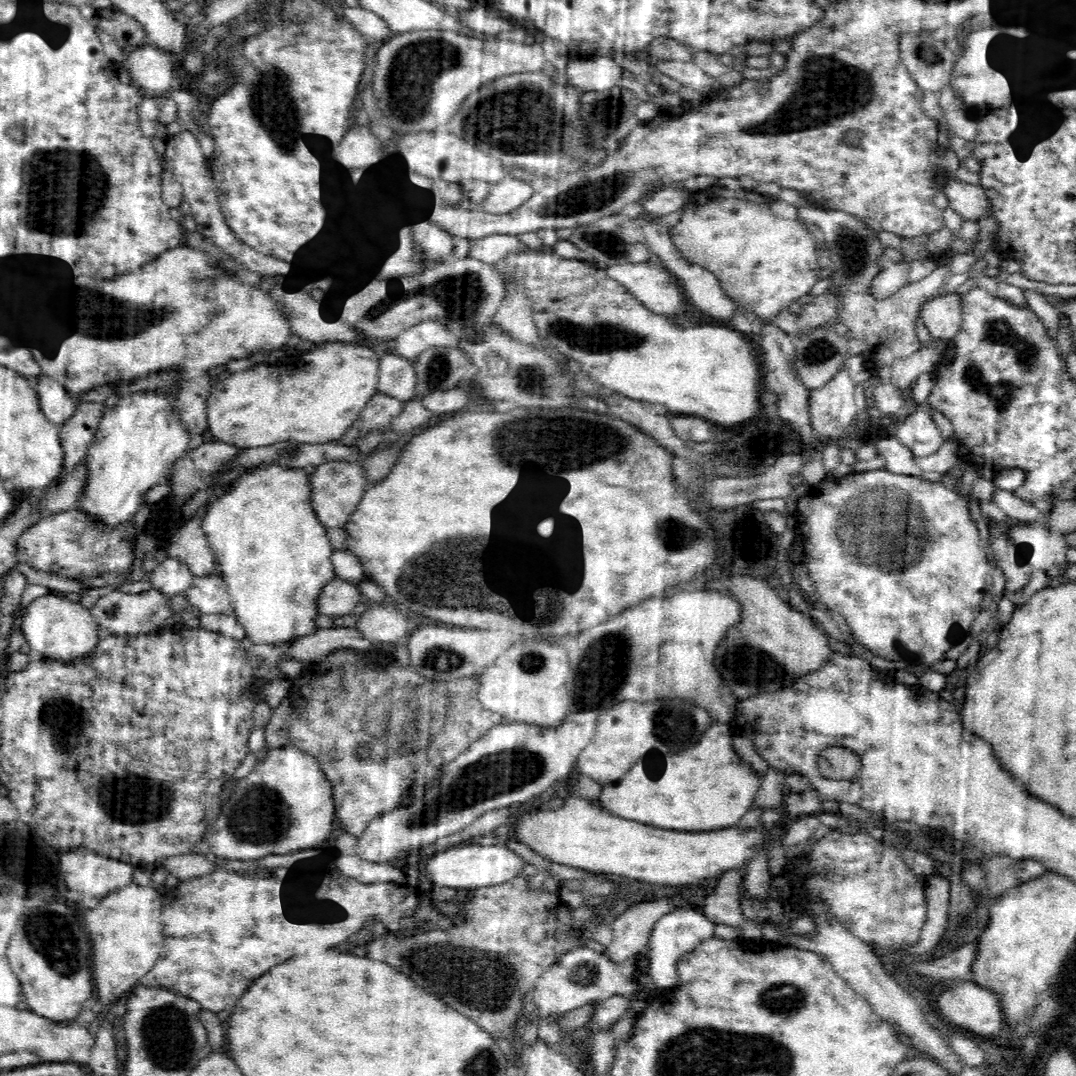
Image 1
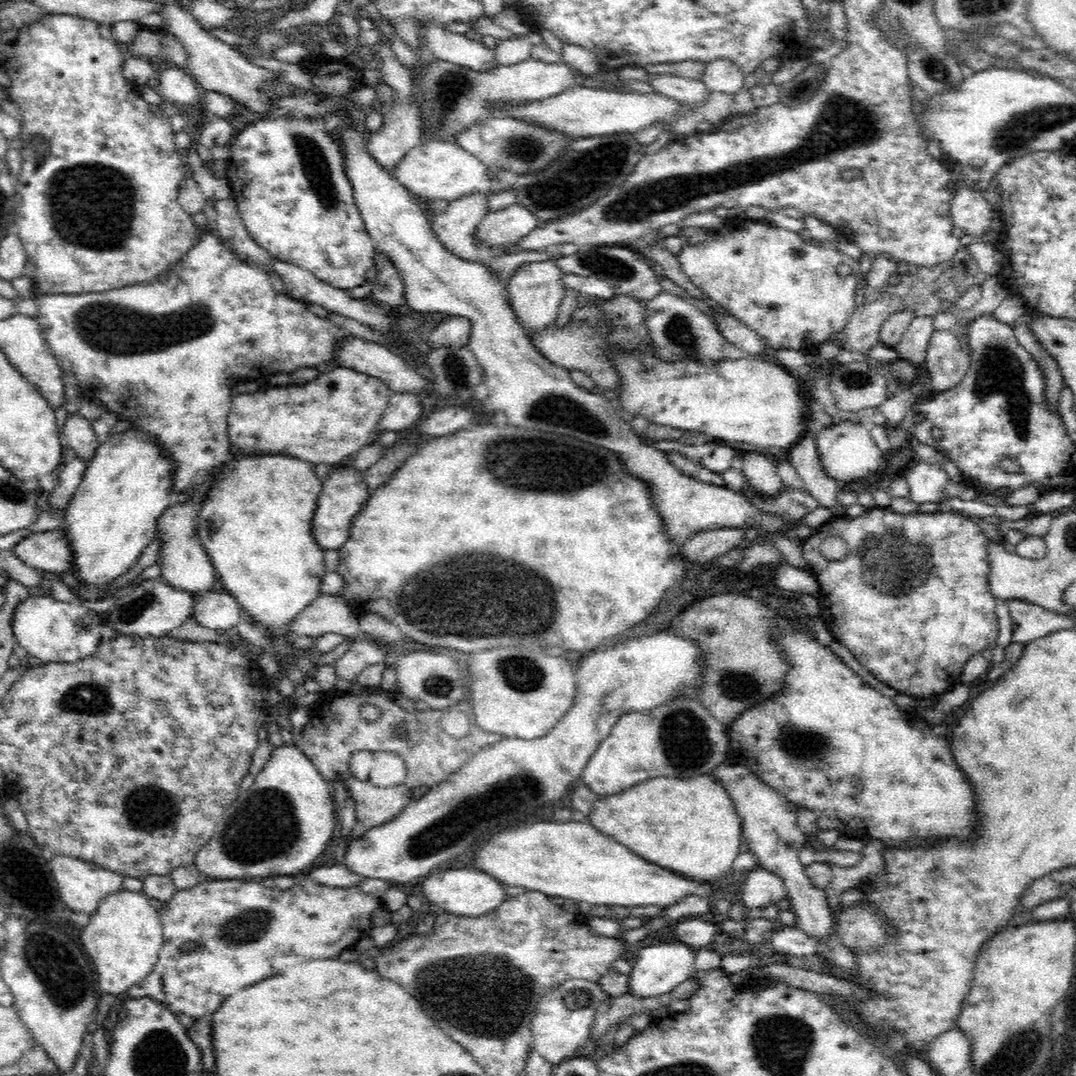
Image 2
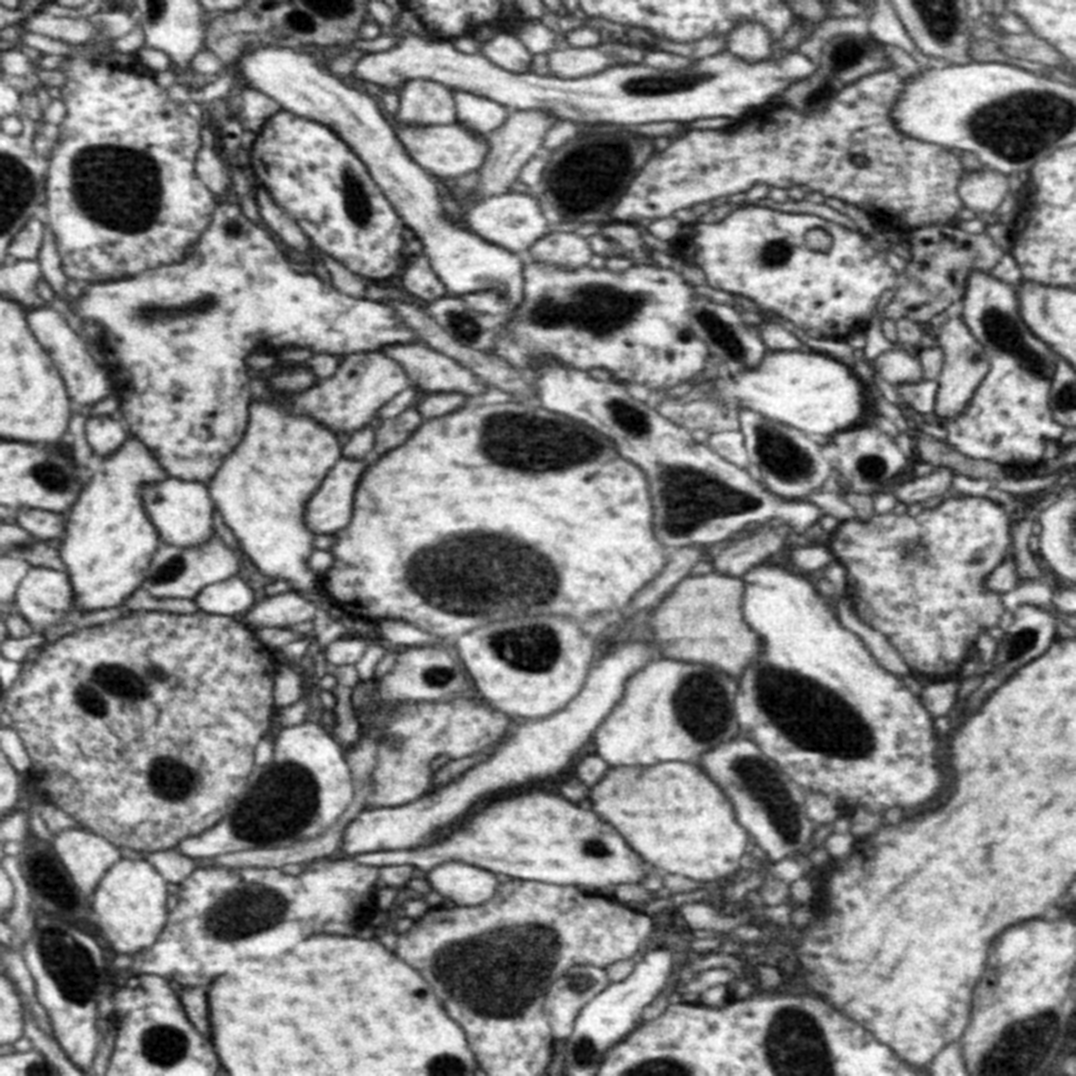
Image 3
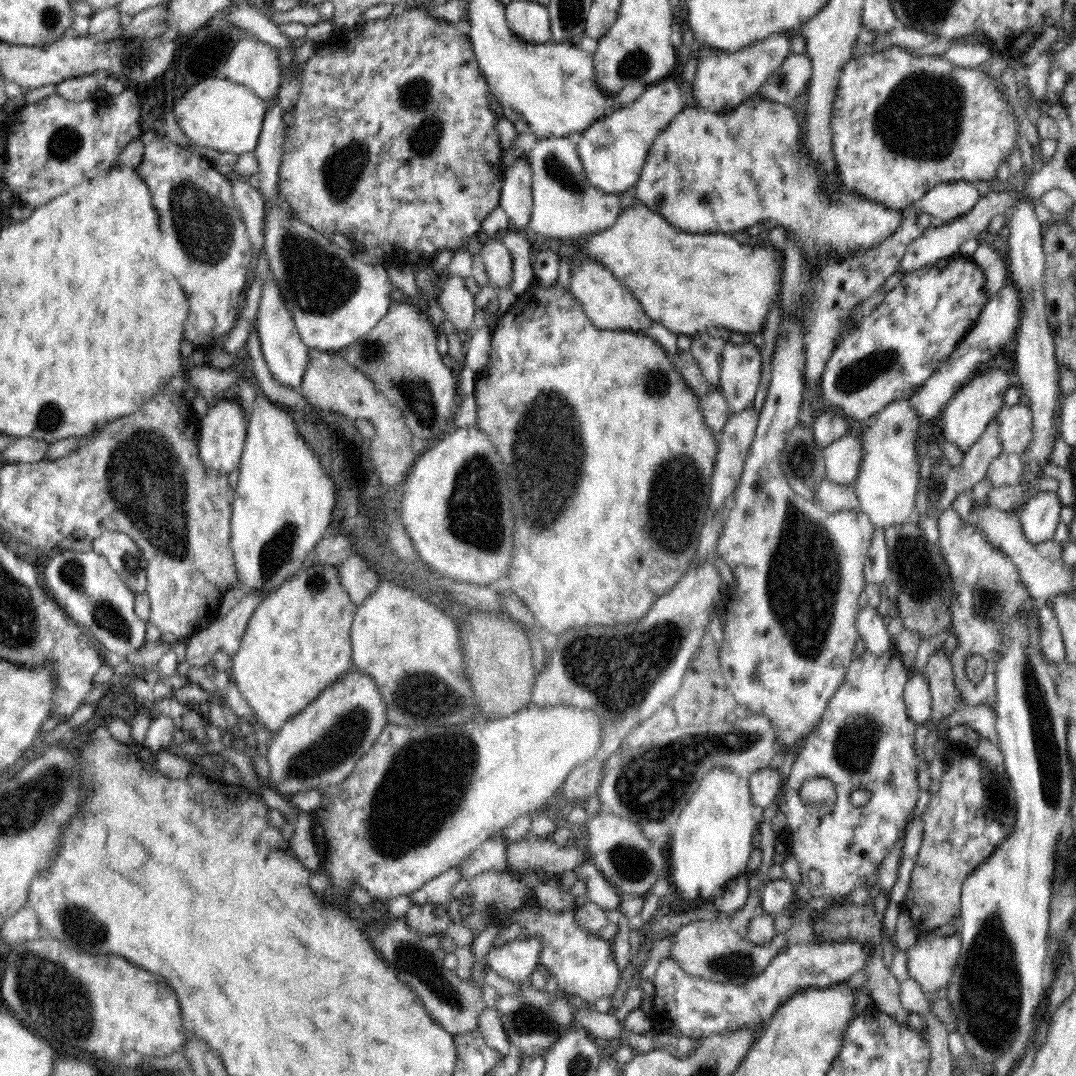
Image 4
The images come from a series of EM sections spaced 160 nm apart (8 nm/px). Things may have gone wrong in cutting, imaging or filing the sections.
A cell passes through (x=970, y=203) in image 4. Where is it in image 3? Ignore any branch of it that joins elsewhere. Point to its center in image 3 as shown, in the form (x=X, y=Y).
(x=213, y=173)

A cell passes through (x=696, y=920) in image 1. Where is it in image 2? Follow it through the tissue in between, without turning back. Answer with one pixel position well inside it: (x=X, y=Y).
(x=662, y=969)

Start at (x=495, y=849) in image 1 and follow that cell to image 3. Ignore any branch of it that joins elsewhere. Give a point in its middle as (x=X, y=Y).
(x=463, y=884)

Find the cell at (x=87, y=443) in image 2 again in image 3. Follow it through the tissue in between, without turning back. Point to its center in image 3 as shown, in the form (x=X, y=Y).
(x=106, y=435)

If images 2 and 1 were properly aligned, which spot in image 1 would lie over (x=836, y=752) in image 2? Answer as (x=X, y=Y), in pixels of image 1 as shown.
(x=826, y=719)

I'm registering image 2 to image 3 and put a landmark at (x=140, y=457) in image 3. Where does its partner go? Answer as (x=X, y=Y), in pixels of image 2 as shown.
(x=119, y=477)

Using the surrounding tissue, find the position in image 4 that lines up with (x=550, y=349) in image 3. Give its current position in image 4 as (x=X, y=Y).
(x=762, y=545)

